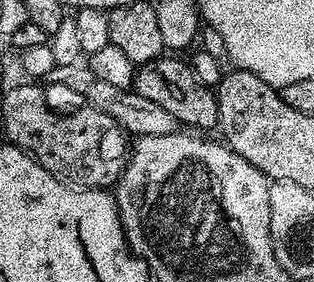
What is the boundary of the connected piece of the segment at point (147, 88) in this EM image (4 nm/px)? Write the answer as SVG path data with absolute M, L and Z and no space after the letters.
M160 56L154 62L144 62L135 71L134 89L148 100L154 100L160 108L165 108L176 123L185 125L195 132L211 132L219 124L219 96L212 87L201 84L193 68L179 56Z

